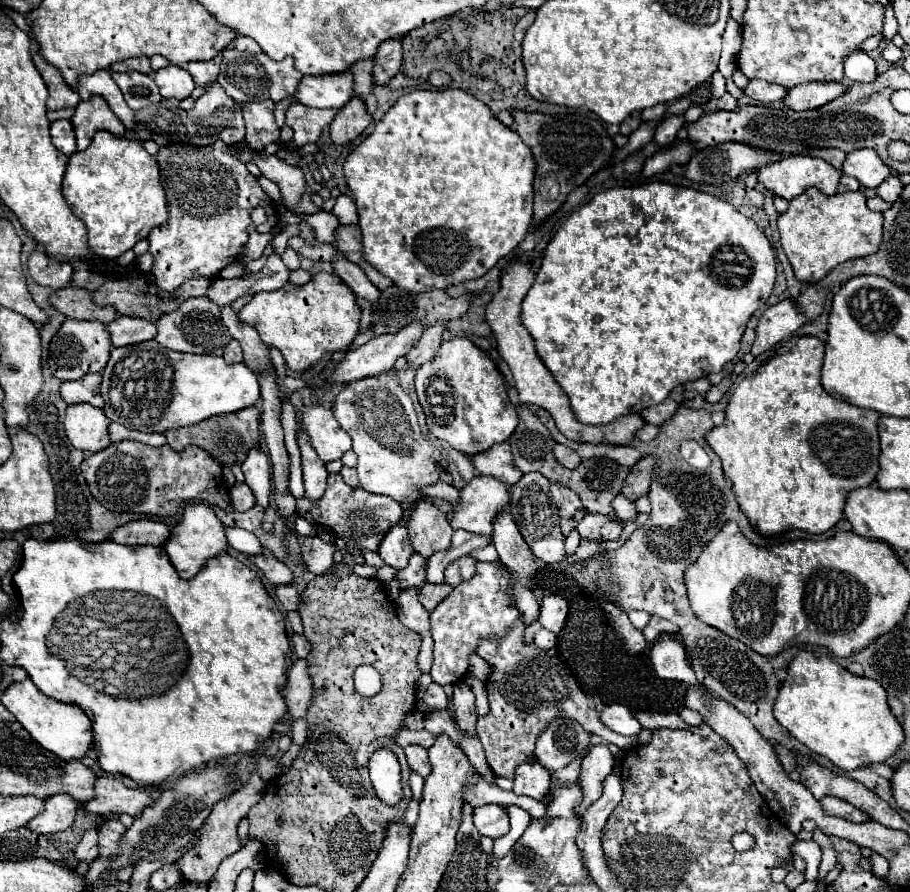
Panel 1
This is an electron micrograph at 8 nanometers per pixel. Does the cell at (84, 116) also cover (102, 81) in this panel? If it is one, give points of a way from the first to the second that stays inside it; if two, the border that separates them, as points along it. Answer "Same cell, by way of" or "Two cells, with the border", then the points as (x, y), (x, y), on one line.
Two cells, with the border (81, 101), (89, 100), (90, 96), (93, 95), (103, 96), (110, 105), (112, 112), (122, 121), (122, 124), (124, 124), (129, 133)

